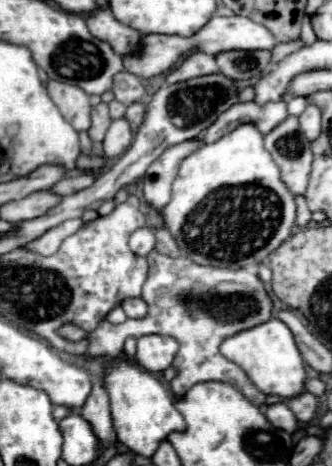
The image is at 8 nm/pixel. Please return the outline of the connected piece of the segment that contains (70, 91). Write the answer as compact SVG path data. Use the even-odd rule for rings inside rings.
M49 80L47 92L55 102L55 106L61 110L63 118L75 130L87 130L91 126L91 104L89 94L85 90L79 90L79 86L67 82Z

